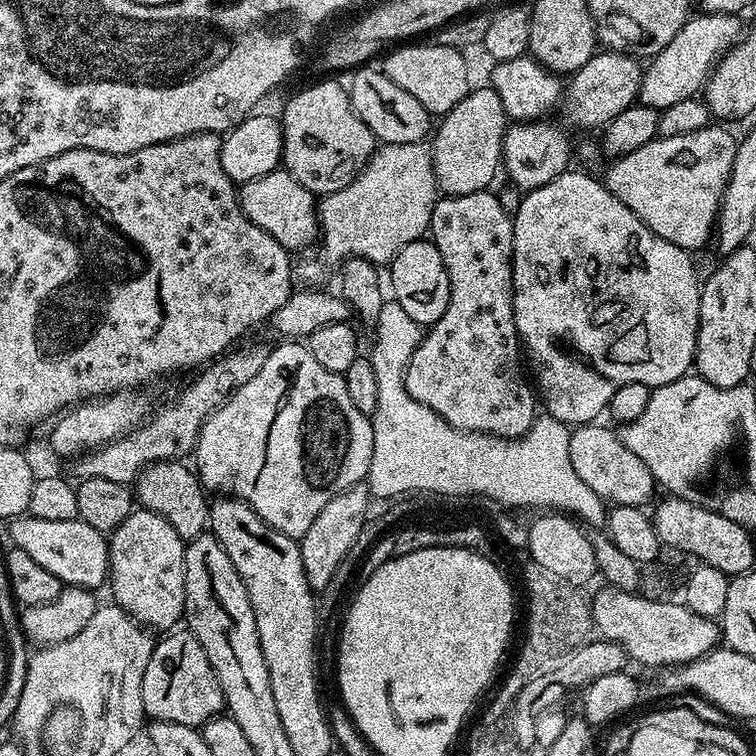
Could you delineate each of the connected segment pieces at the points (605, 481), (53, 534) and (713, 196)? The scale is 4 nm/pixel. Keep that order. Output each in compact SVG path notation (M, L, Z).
M600 422L581 424L571 429L570 463L574 471L594 494L601 496L609 505L634 506L639 508L647 505L652 496L654 481L646 462L638 458L638 454L626 450L615 431L603 428Z
M25 514L12 517L7 521L6 528L9 538L12 539L11 547L26 550L26 554L30 554L30 558L34 558L34 562L38 562L42 570L54 574L54 578L58 578L61 585L96 590L100 583L108 580L108 540L105 533L94 530L94 526L90 526L85 520L77 518L70 522L50 522L50 518Z
M709 126L702 130L694 130L694 134L678 134L677 136L662 136L646 146L638 146L634 150L613 159L608 173L602 176L605 188L614 194L630 209L651 232L658 234L658 238L666 238L666 242L674 242L674 246L685 250L700 248L711 241L714 236L716 217L720 210L720 203L730 178L730 170L734 166L734 154L738 143L737 137L727 132L727 127Z

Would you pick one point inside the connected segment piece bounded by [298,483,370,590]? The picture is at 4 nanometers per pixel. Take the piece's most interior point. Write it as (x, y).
(334, 533)

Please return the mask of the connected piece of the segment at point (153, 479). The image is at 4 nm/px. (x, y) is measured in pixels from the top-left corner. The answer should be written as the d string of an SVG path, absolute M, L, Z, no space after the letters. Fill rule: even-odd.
M163 460L144 469L134 481L135 503L140 508L166 518L166 522L178 530L185 542L205 535L210 524L210 500L206 489L195 471L186 465L179 460Z

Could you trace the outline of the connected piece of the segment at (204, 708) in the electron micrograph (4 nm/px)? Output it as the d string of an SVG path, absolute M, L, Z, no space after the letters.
M172 630L167 633L165 640L155 641L150 662L146 662L146 674L142 674L142 706L145 717L152 720L178 722L182 726L199 729L208 720L221 715L225 711L222 686L218 686L218 678L214 674L214 666L210 666L210 658L206 658L206 650L187 630Z

